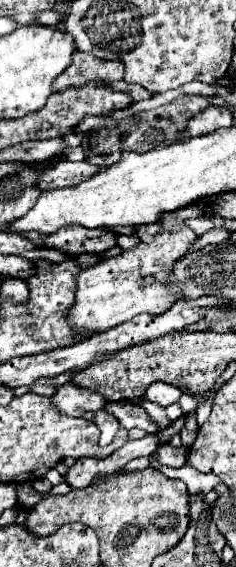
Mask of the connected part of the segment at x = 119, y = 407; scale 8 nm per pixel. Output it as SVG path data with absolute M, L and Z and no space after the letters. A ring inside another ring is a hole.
M124 399L124 401L110 401L110 403L106 403L104 411L114 415L124 429L140 427L140 429L144 429L148 433L160 431L160 427L148 417L148 413L140 405L128 401L128 399Z

